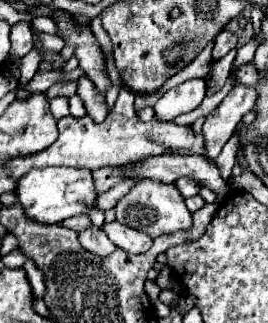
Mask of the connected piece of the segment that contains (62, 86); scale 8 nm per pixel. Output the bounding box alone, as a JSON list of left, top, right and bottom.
[44,80,78,100]

